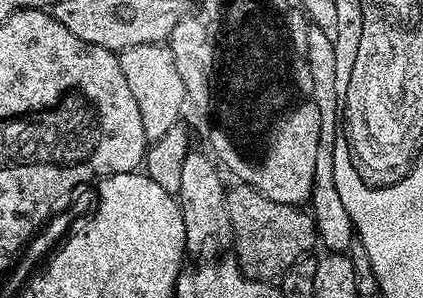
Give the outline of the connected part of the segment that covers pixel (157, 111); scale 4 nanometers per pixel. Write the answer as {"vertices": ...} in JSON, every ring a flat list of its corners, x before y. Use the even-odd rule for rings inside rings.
{"vertices":[[144,43,135,45,120,52,123,78,127,80,127,89,131,89,131,97,135,97,135,105,139,105,139,117,143,120,146,140,156,141,167,133,167,129,178,126,181,110,187,107,183,77,179,77,179,69,175,69,175,57,165,43]]}

